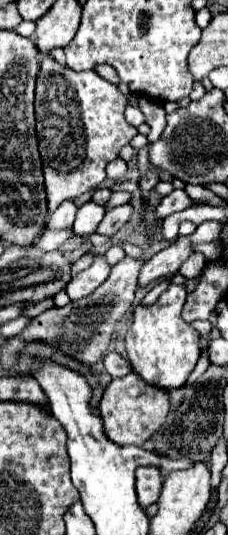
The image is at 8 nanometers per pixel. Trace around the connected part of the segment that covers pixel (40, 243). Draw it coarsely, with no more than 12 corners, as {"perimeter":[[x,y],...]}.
{"perimeter":[[49,230],[33,246],[41,252],[59,250],[73,230]]}

